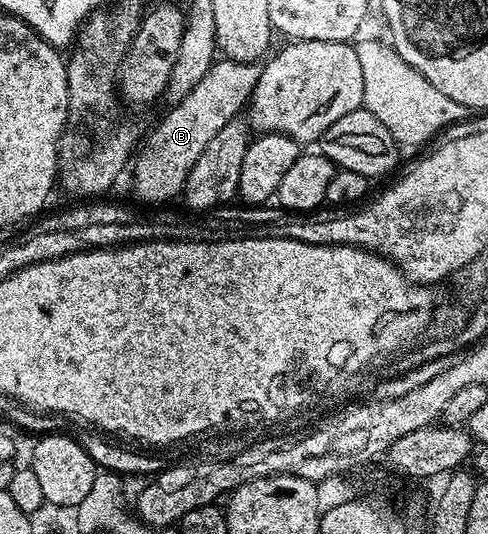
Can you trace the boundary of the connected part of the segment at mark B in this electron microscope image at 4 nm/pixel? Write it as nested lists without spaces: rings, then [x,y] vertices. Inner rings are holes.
[[[226,58],[214,61],[198,84],[179,102],[170,107],[167,114],[150,132],[145,144],[138,149],[133,170],[133,192],[138,200],[159,206],[184,191],[186,178],[203,149],[214,139],[219,130],[234,121],[248,105],[254,88],[262,75],[264,65],[260,61],[237,62]]]

